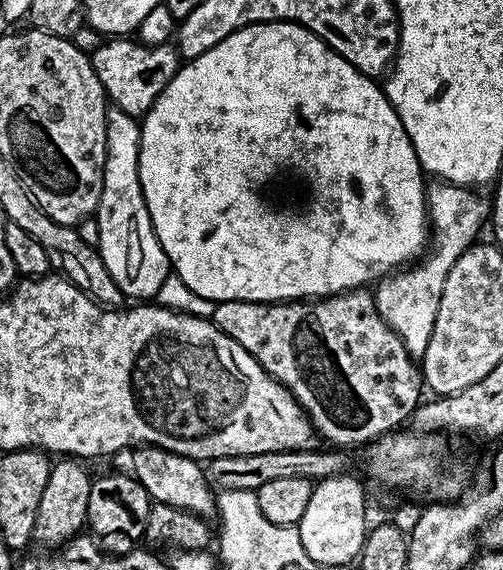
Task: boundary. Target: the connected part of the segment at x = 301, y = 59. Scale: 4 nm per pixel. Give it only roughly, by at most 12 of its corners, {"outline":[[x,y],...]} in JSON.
{"outline":[[294,21],[180,64],[139,130],[172,270],[370,286],[429,241],[372,78]]}

